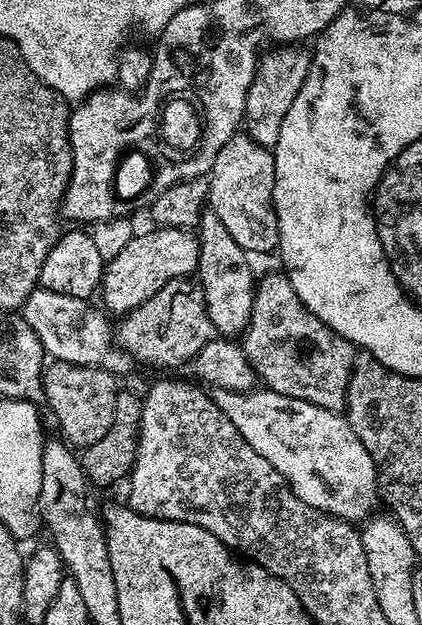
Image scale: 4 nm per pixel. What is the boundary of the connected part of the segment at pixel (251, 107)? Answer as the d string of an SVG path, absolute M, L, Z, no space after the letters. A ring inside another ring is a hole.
M274 46L258 57L258 69L254 72L252 86L248 86L244 132L265 148L273 150L276 146L280 138L280 126L284 126L284 114L292 110L292 102L296 102L296 94L300 94L300 86L304 86L311 53L302 48L305 47Z

